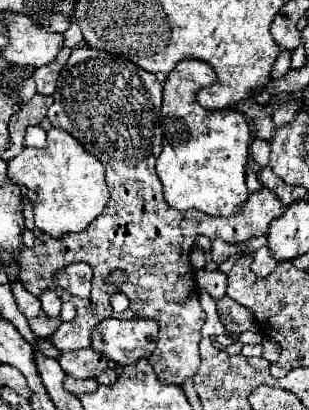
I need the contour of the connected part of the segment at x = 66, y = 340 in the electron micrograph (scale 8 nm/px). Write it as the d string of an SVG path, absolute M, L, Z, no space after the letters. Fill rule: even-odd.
M80 47L72 51L66 65L62 67L58 75L58 85L54 91L54 103L48 109L48 119L54 127L68 131L72 137L78 139L78 143L94 155L106 169L106 183L110 189L110 199L106 209L80 233L66 235L62 239L50 239L50 235L42 233L36 239L36 245L32 249L22 249L18 255L20 265L20 281L22 285L32 293L40 295L46 289L52 289L52 281L56 271L64 269L70 263L84 261L92 267L94 279L92 279L92 293L88 299L78 299L66 291L60 291L62 301L72 301L76 305L76 317L68 323L62 323L58 331L52 335L54 345L60 351L78 351L90 347L90 335L92 329L108 317L116 319L154 319L158 321L158 345L154 353L150 355L150 365L154 367L158 379L164 385L184 385L188 377L192 377L200 367L200 355L198 355L198 343L202 339L200 329L206 323L206 313L200 307L198 299L198 285L194 287L194 267L190 263L190 249L198 235L206 235L210 239L224 239L226 243L238 245L250 237L266 235L268 225L272 219L278 219L284 211L282 203L278 203L278 197L270 189L262 189L256 193L250 193L246 203L240 207L240 213L230 217L212 217L202 211L176 211L172 209L162 195L162 183L156 175L156 159L162 153L162 131L160 131L160 105L162 105L162 83L156 81L154 73L148 73L140 69L138 65L130 63L128 59L110 55L100 49L92 47ZM124 269L128 273L128 281L120 287L106 285L108 273ZM114 293L124 293L130 299L130 307L122 313L116 313L110 305L110 297Z

